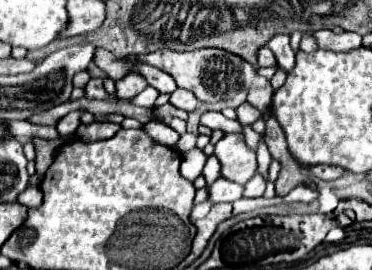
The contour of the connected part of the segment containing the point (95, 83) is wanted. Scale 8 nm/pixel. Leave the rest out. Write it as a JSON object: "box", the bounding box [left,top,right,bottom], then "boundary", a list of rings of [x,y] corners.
{"box":[85,78,117,100],"boundary":[[[91,78],[91,80],[89,80],[89,84],[87,84],[87,94],[85,94],[85,96],[87,96],[87,98],[97,98],[97,100],[109,100],[109,98],[117,100],[115,96],[107,96],[107,94],[105,94],[102,78]]]}

